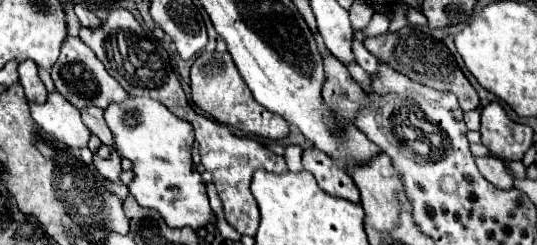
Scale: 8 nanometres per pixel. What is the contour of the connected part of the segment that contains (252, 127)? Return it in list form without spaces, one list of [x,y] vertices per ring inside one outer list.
[[[202,52],[192,68],[190,68],[190,78],[192,78],[192,100],[194,104],[210,114],[216,122],[240,128],[244,132],[256,134],[260,138],[268,140],[280,140],[288,136],[288,122],[282,120],[282,116],[268,112],[262,108],[254,98],[246,82],[242,80],[238,68],[232,62],[232,56],[228,52]]]

